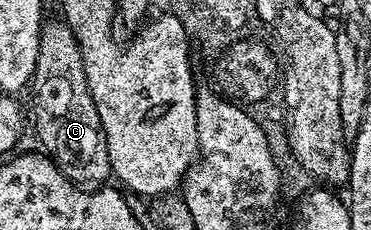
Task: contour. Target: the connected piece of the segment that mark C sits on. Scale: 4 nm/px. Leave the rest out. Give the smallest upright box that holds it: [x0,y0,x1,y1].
[30,17,112,185]

